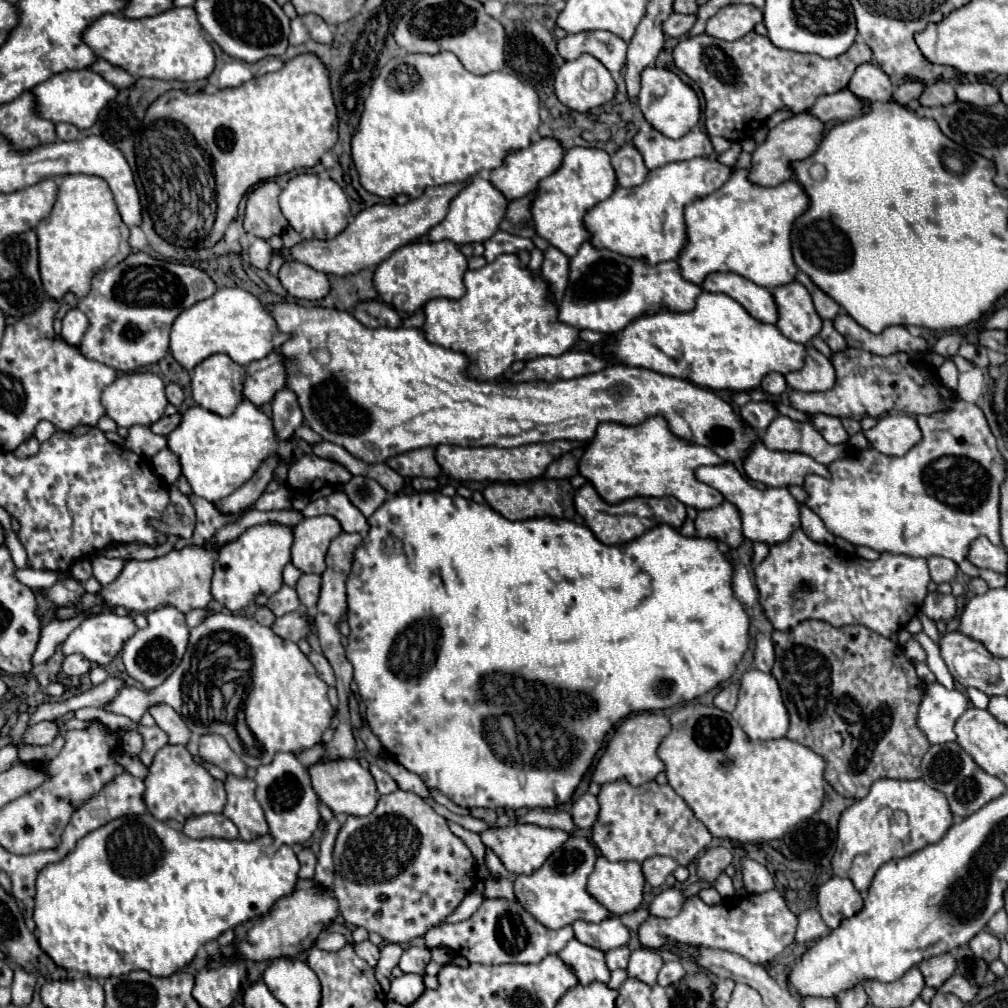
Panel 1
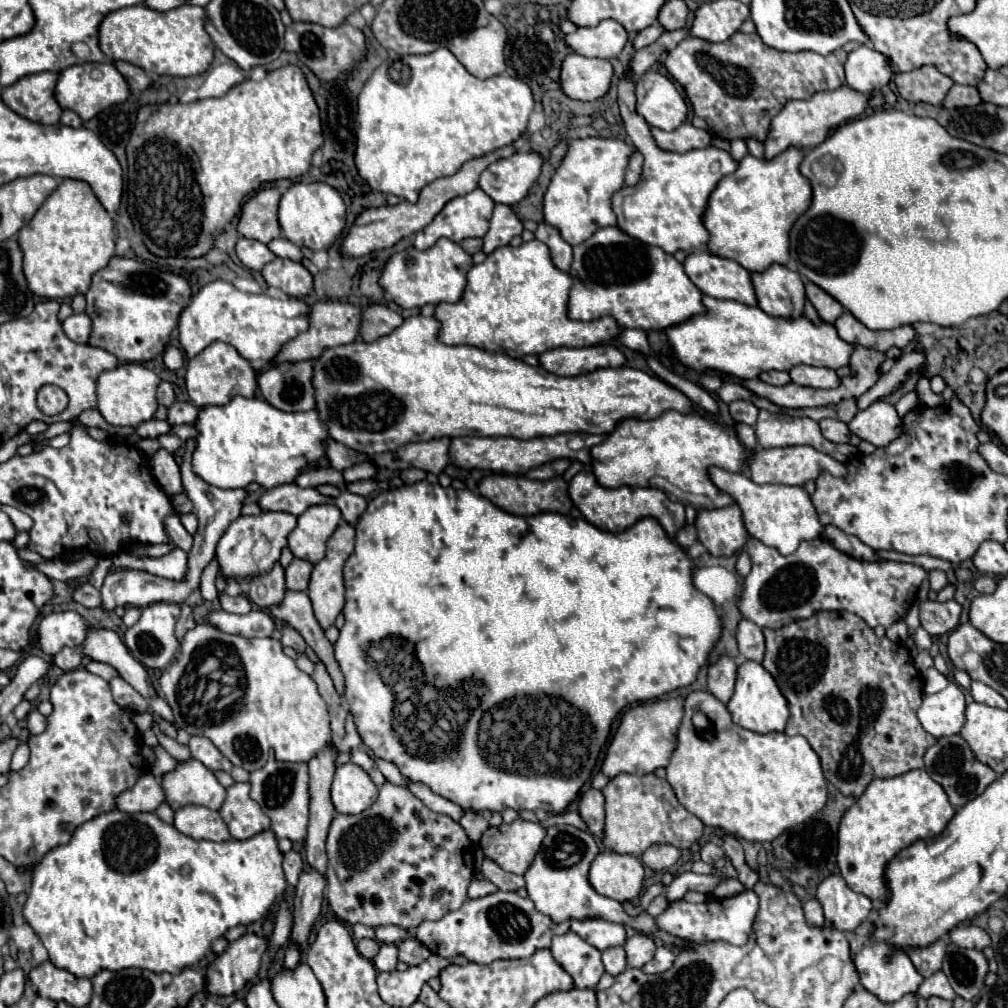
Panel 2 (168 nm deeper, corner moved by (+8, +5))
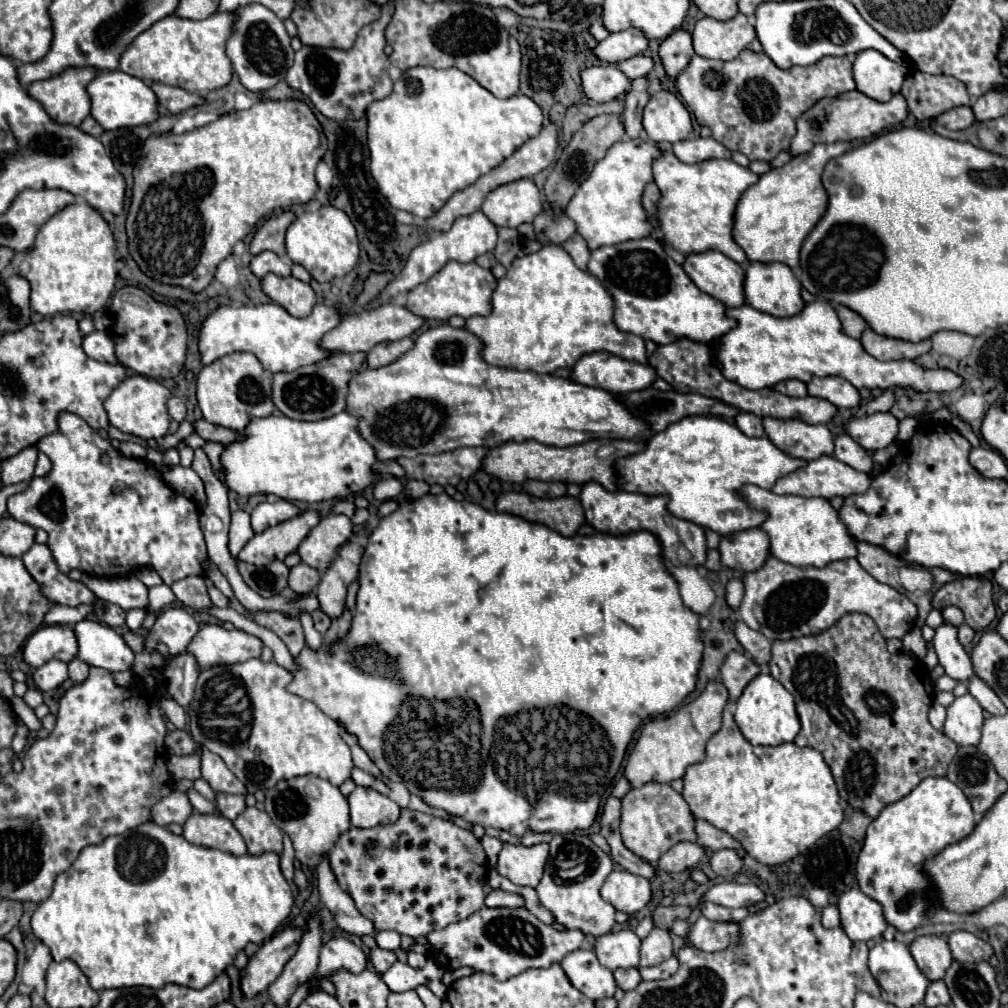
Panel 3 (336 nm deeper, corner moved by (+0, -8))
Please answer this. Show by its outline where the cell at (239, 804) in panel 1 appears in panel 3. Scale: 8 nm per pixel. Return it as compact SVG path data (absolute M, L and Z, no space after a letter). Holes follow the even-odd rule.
M246 808L236 820L234 828L242 834L248 854L282 852L282 832L272 824L270 816L258 808Z

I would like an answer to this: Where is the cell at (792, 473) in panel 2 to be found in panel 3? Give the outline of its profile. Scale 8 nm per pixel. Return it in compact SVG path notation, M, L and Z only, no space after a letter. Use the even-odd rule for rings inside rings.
M820 456L816 460L810 460L806 466L778 478L776 484L772 486L772 492L776 492L776 494L798 494L798 496L822 496L822 498L852 496L852 494L866 492L870 482L872 482L870 474L854 470L848 464L836 460L834 456Z

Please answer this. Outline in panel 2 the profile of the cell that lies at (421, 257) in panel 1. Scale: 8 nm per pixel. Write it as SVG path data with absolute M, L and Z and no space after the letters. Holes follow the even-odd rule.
M438 239L436 245L430 247L428 251L416 251L414 247L408 247L406 251L392 255L382 271L380 285L404 309L424 307L428 303L436 305L444 301L458 303L466 287L466 273L472 267L474 267L472 257L458 243L452 243L450 239Z

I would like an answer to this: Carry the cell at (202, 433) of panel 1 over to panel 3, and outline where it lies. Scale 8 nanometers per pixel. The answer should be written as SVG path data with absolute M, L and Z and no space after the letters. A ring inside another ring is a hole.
M348 412L318 420L318 422L298 422L286 416L266 416L260 420L250 420L242 432L248 432L248 440L236 440L236 444L226 444L220 456L222 470L216 472L218 480L232 492L240 496L254 494L274 494L290 502L322 502L334 498L352 498L368 484L374 482L372 464L376 462L374 448L356 432L356 418Z

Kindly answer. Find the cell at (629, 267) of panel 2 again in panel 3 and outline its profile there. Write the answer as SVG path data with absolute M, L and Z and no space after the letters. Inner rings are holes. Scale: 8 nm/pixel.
M654 238L626 240L598 248L590 254L588 272L606 284L614 300L614 324L622 332L632 332L656 344L672 344L678 338L710 344L736 326L724 314L724 304L700 292L690 276L678 266Z

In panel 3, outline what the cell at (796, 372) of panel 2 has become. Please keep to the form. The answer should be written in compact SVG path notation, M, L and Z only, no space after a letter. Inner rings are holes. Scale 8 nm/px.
M838 376L812 378L806 386L808 386L808 396L830 400L838 408L856 408L860 404L858 390L844 378Z

